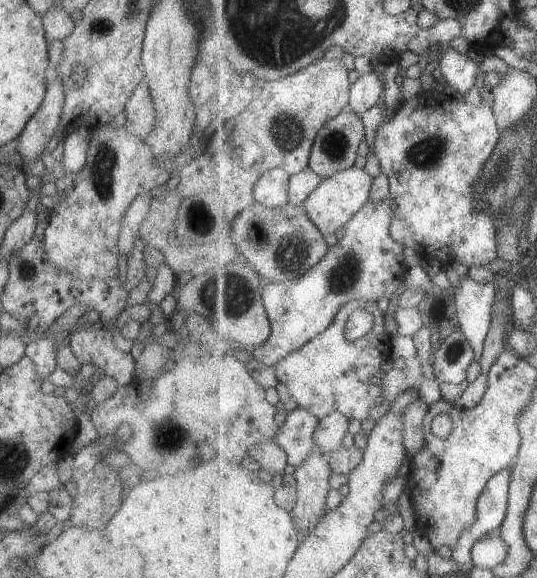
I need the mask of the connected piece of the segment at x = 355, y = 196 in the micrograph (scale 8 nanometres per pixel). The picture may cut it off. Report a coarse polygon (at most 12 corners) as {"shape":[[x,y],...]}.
{"shape":[[354,166],[325,179],[304,205],[324,235],[371,201],[375,180]]}

